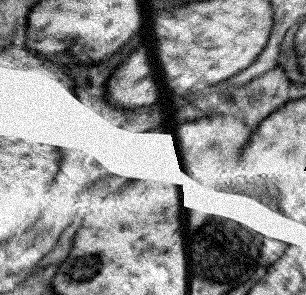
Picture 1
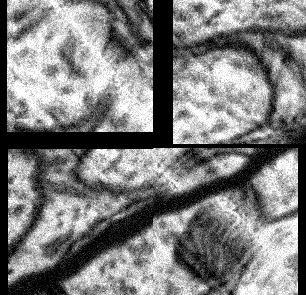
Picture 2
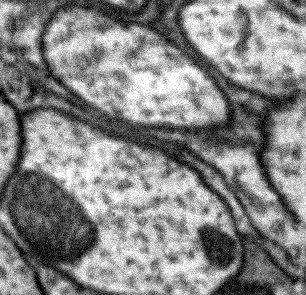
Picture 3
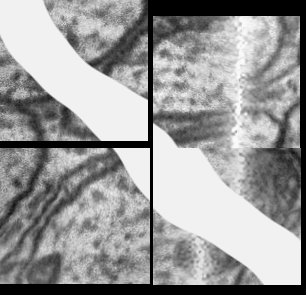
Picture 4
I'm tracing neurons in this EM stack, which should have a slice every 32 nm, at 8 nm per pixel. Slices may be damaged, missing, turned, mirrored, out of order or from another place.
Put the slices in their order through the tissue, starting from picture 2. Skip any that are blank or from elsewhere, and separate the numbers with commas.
2, 3, 4, 1

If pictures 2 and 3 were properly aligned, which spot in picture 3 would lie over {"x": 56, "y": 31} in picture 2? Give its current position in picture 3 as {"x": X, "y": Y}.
{"x": 258, "y": 14}

